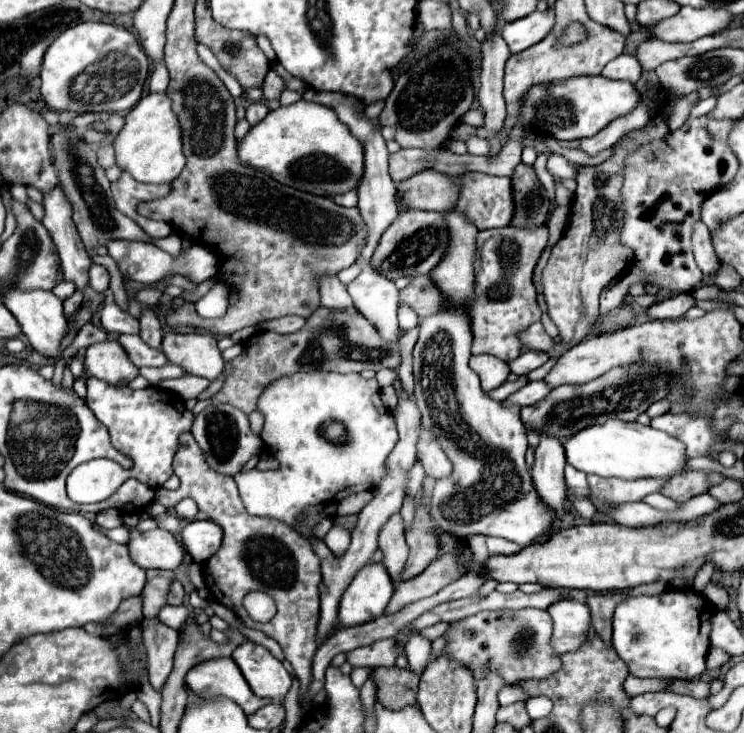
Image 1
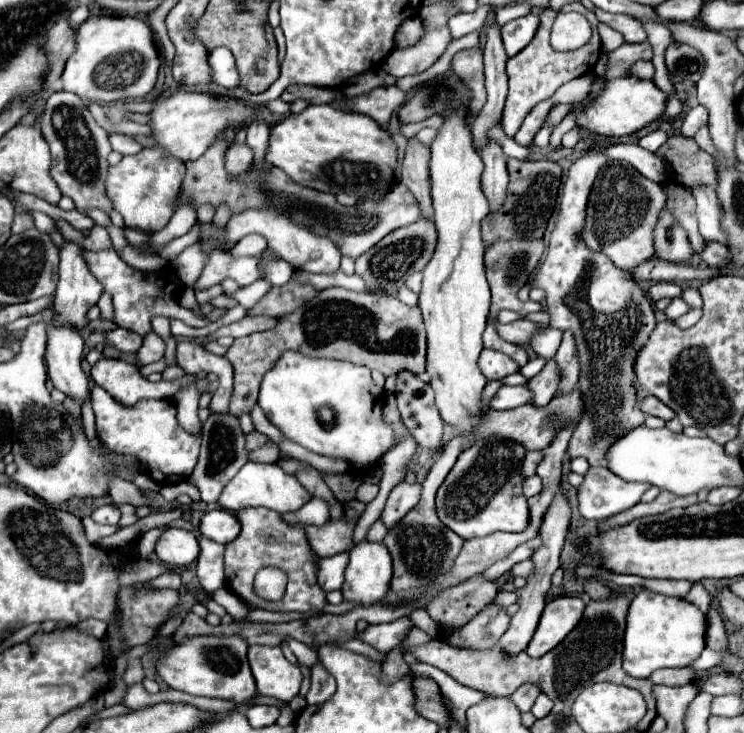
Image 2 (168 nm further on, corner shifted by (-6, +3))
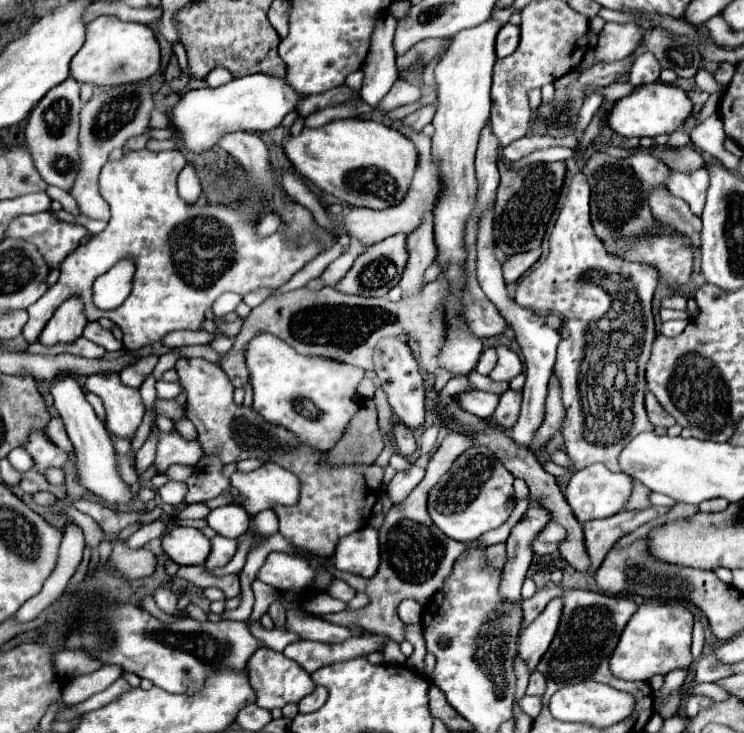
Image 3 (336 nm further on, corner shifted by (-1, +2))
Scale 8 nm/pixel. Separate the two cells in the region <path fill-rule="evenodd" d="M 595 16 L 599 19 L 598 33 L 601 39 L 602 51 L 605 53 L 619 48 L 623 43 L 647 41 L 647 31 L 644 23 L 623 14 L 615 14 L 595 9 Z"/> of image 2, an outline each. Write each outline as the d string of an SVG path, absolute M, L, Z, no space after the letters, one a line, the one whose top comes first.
M595 9L595 16L599 19L600 23L605 23L613 30L621 33L624 43L636 43L647 41L647 31L644 23L639 20L632 19L623 14L615 14L610 12Z
M605 23L598 24L598 33L601 39L602 51L605 51L605 53L619 48L624 43L621 33L613 30Z

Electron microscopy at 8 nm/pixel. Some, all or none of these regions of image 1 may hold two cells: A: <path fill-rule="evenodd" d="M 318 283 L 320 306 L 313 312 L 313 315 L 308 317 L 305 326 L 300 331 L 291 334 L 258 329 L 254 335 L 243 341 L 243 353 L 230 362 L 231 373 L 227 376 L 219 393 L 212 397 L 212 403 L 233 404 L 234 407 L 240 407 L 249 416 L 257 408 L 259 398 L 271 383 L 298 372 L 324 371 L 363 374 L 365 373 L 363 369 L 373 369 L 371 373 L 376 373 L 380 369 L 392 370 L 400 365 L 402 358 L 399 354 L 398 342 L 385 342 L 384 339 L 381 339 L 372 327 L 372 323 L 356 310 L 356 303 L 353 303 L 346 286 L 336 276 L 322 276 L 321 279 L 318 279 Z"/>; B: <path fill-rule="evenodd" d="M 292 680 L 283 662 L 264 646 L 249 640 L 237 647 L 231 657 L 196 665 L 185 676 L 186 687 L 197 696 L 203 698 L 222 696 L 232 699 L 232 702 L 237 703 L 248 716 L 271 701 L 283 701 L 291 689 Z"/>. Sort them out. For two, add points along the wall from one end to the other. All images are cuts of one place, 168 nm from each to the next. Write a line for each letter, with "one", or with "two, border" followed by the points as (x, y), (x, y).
A: two, border (319, 306), (327, 309), (355, 310)
B: two, border (231, 657), (241, 671), (242, 677), (248, 686), (256, 694), (266, 697), (270, 701)

